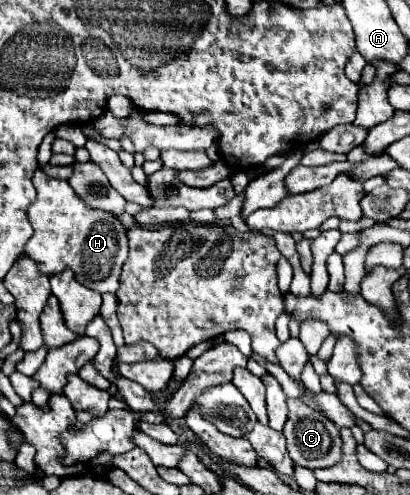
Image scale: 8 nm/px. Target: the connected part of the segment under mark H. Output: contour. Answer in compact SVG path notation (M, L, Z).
M41 169L35 171L33 175L33 185L37 189L37 201L27 209L29 221L33 225L33 237L25 245L25 253L39 263L43 273L53 275L63 269L73 269L75 277L79 283L83 283L89 289L95 289L99 293L115 293L119 287L119 275L121 267L129 257L129 241L127 241L127 229L119 221L117 215L101 211L101 209L91 209L87 207L81 197L75 197L75 191L67 181L61 179L49 179Z

